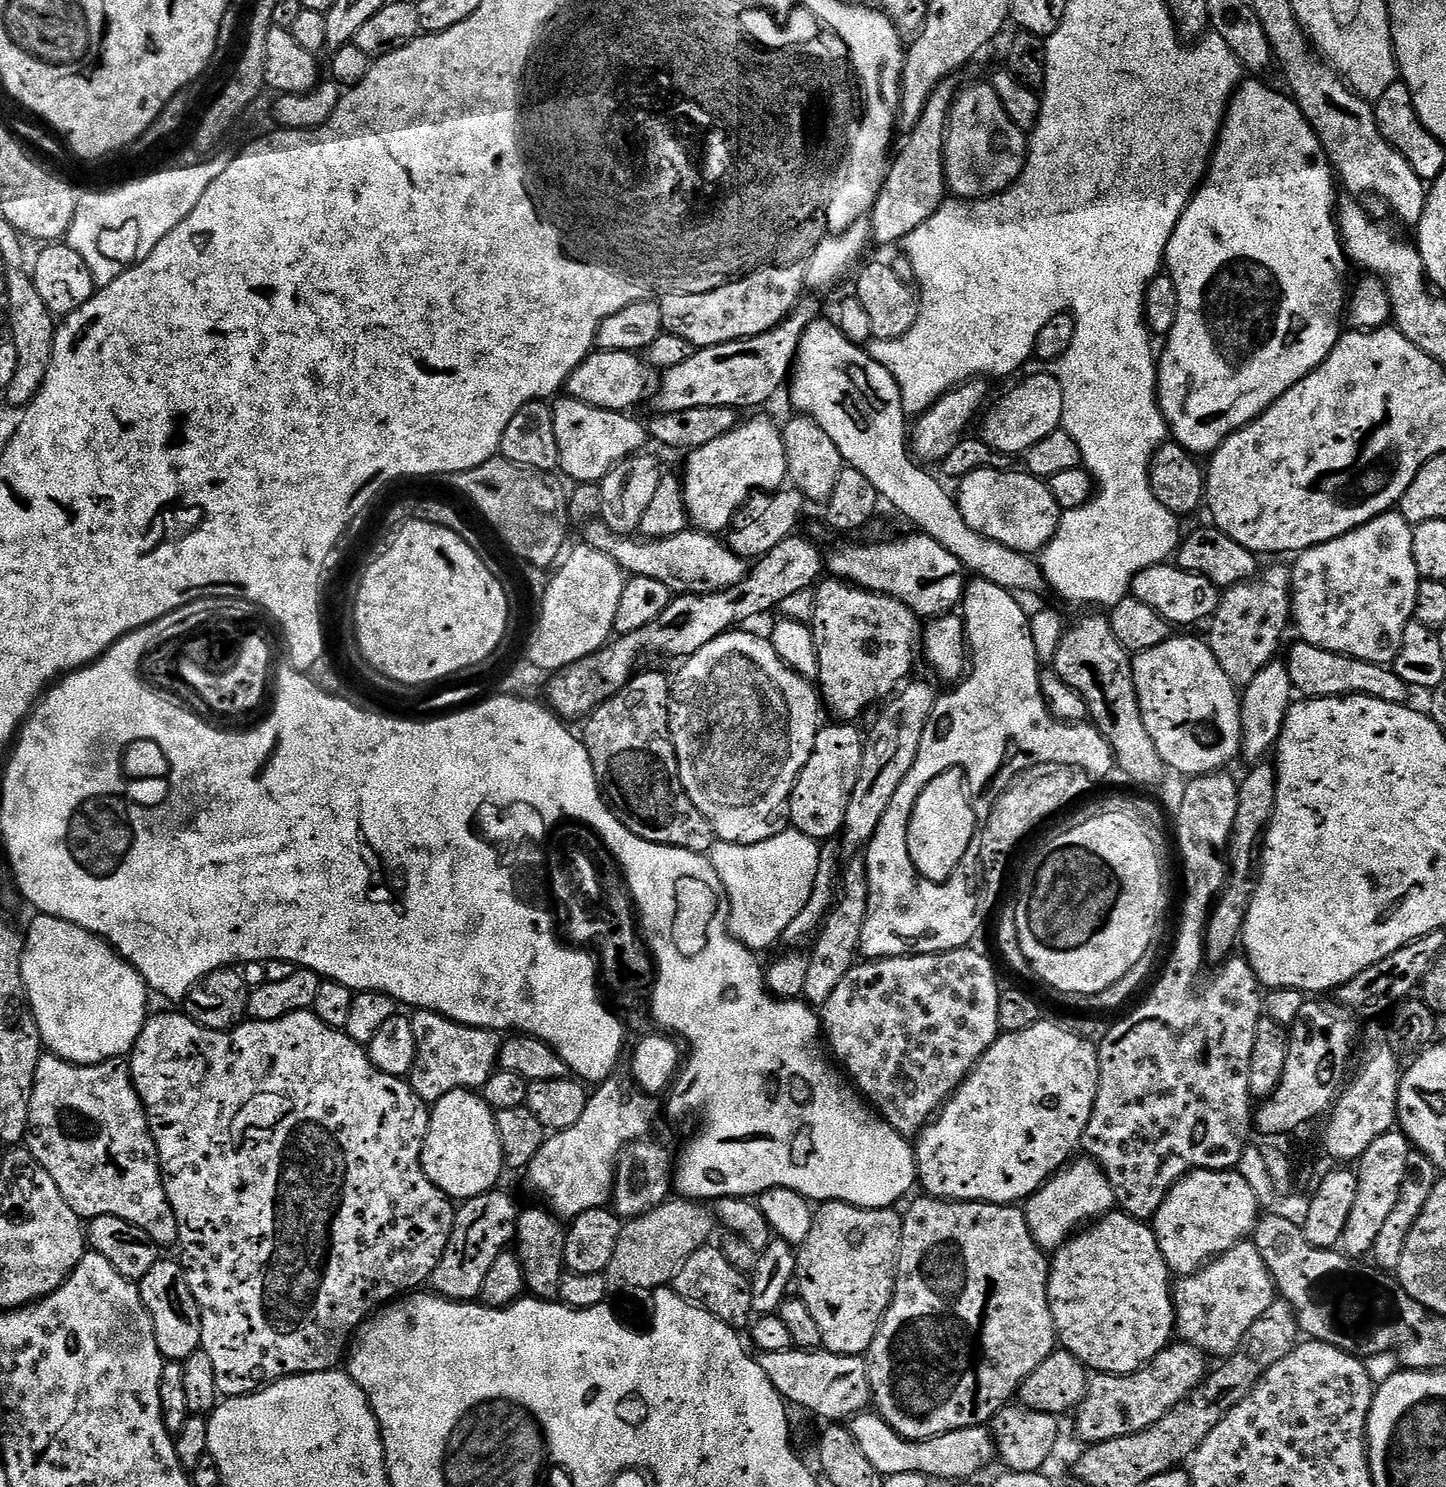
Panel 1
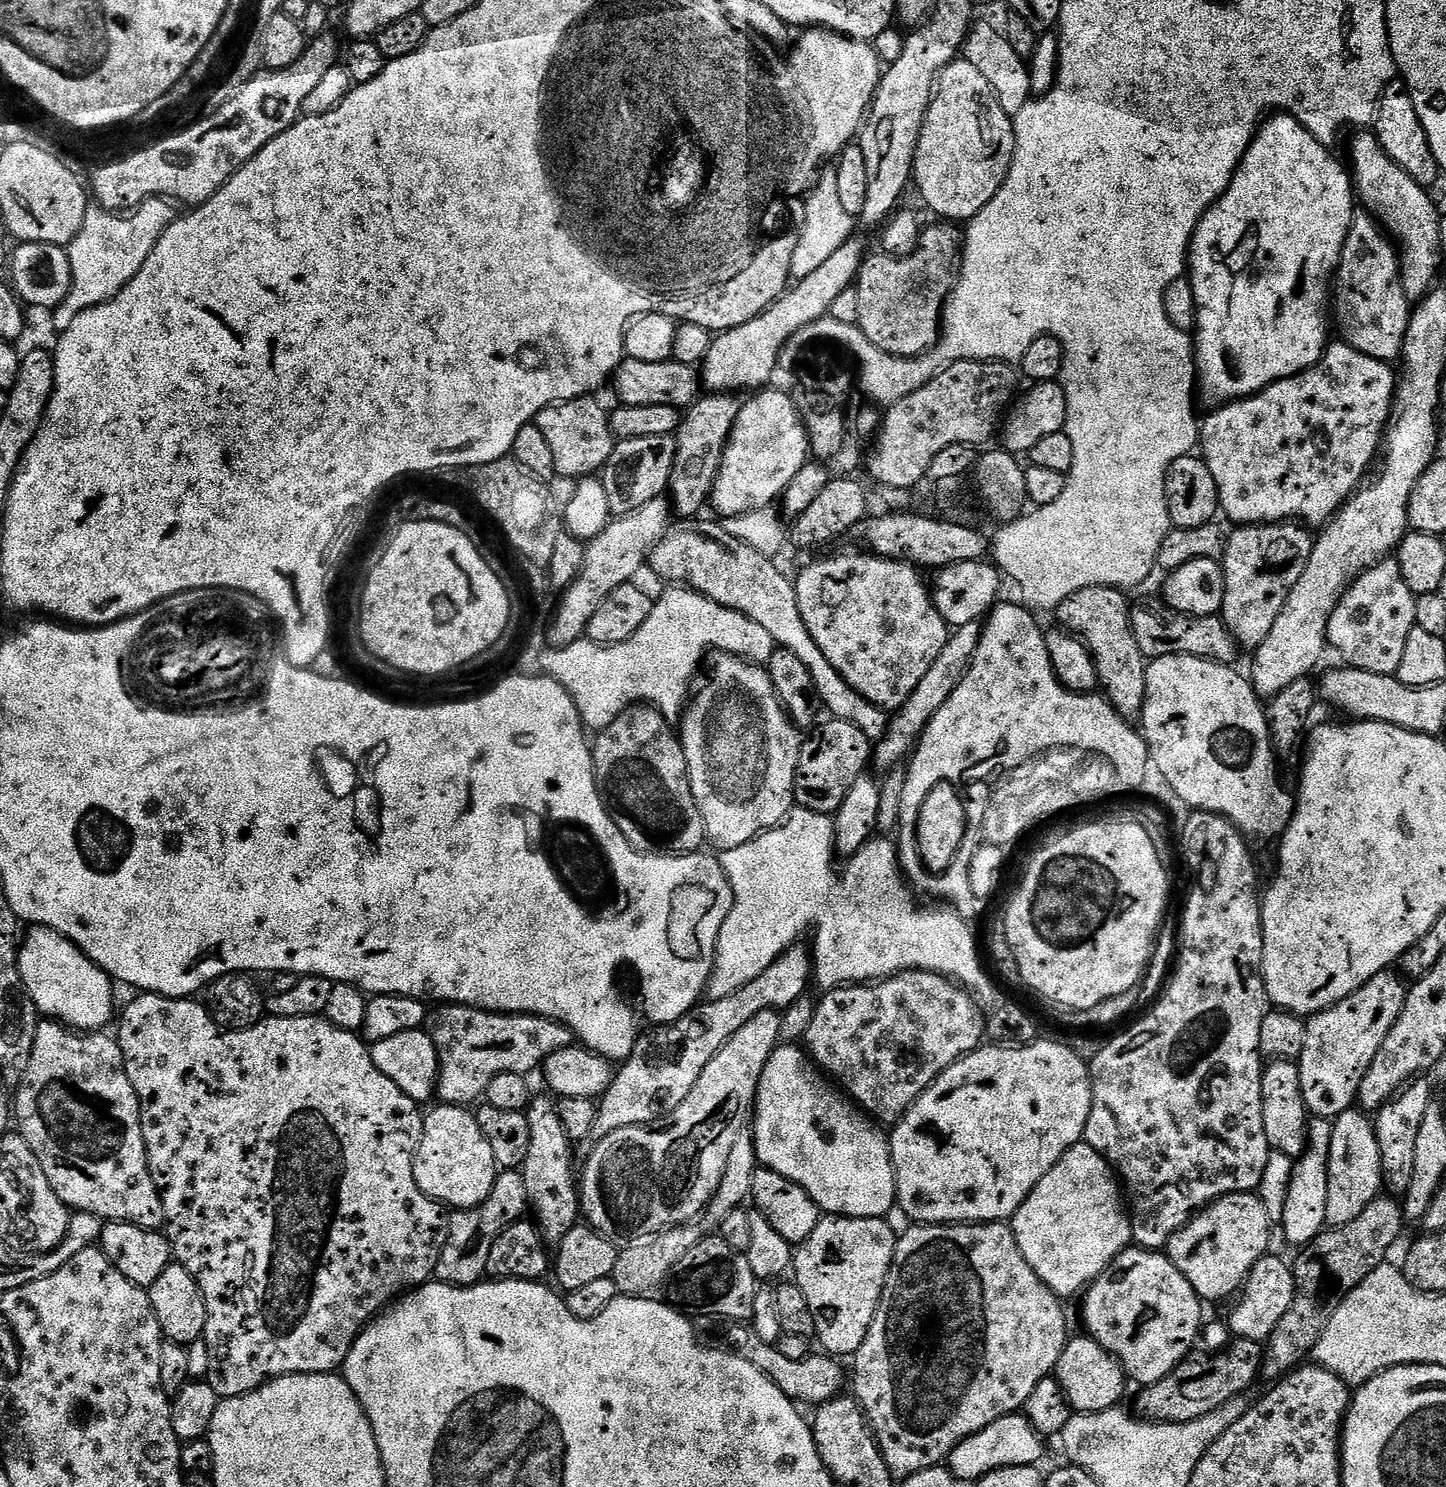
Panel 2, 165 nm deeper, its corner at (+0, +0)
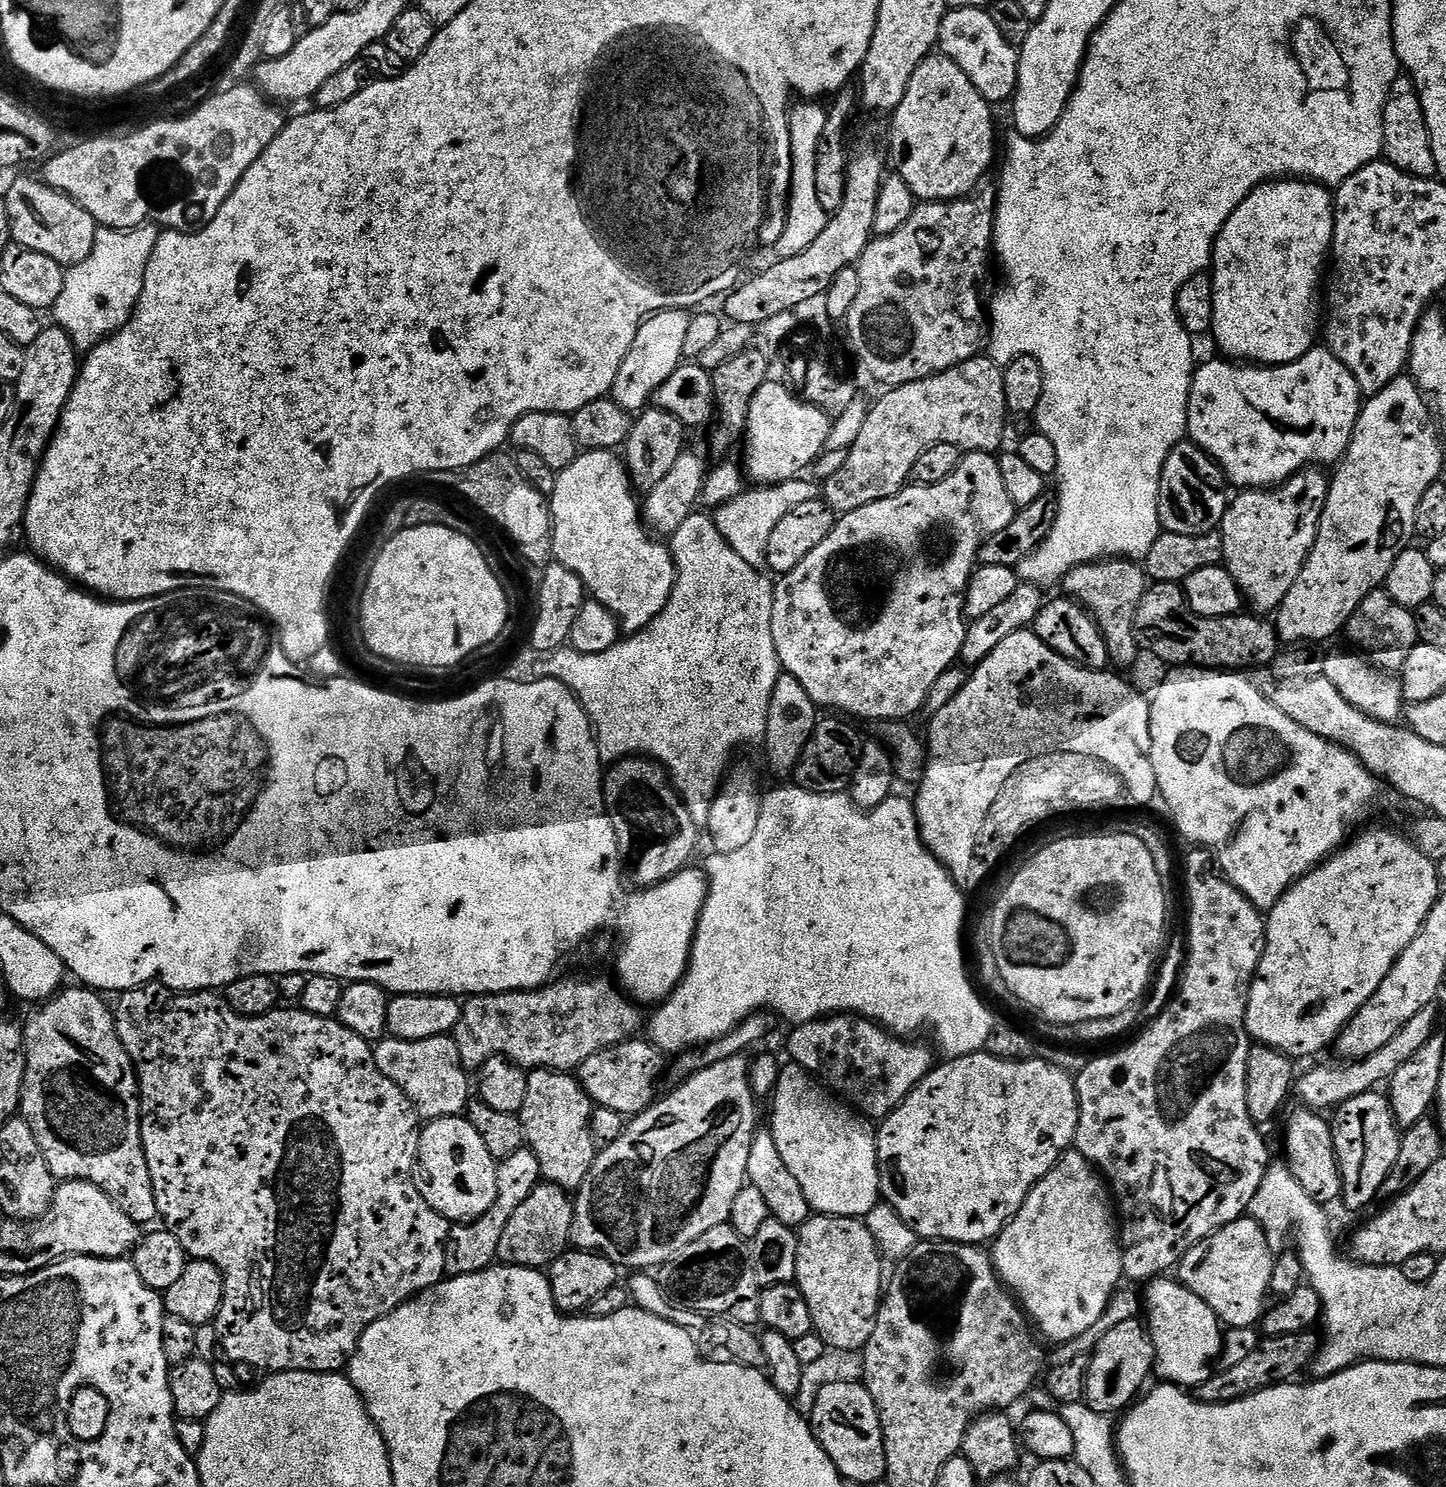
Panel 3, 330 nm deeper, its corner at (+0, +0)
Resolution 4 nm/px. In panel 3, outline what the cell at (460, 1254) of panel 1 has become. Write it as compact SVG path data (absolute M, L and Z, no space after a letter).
M527 1146L519 1148L517 1152L497 1163L496 1197L490 1210L486 1210L486 1214L467 1224L449 1227L448 1240L444 1244L444 1270L449 1277L474 1274L493 1267L498 1250L498 1238L502 1238L502 1230L506 1230L506 1222L510 1222L510 1214L518 1210L518 1206L526 1200L541 1180L538 1160Z

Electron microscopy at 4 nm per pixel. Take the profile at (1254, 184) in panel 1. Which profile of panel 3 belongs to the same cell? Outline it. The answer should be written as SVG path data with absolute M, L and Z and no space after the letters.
M1276 178L1271 182L1259 185L1251 194L1243 200L1230 214L1230 218L1222 226L1222 230L1216 236L1216 245L1212 248L1212 263L1210 275L1212 277L1212 289L1214 290L1214 318L1212 319L1211 339L1216 339L1216 344L1221 348L1225 357L1236 362L1251 362L1256 366L1271 366L1274 364L1289 364L1302 354L1306 354L1317 343L1316 331L1321 331L1322 316L1316 313L1316 291L1321 291L1320 271L1325 271L1326 261L1330 256L1332 235L1334 234L1334 210L1332 209L1334 196L1325 185L1318 184L1303 178Z

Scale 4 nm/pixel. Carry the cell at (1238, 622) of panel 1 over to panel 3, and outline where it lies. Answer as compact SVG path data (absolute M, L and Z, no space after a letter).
M1309 466L1302 472L1295 472L1289 480L1284 483L1276 485L1275 488L1250 488L1241 491L1240 496L1233 495L1231 497L1226 514L1222 518L1220 527L1218 529L1222 542L1224 543L1224 559L1222 561L1223 567L1228 569L1229 574L1234 578L1234 582L1240 588L1240 595L1244 597L1249 605L1253 604L1255 611L1260 614L1272 614L1279 608L1281 602L1286 598L1286 594L1290 594L1290 586L1294 586L1294 582L1298 582L1298 574L1302 570L1302 566L1306 562L1306 558L1310 554L1310 550L1316 541L1316 528L1320 525L1322 518L1322 510L1324 503L1328 497L1328 485L1330 483L1329 477L1323 476L1321 469L1316 466Z

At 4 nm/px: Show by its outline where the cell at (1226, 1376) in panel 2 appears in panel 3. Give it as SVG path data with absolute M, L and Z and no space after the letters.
M1305 1330L1286 1334L1285 1336L1268 1336L1261 1339L1256 1349L1251 1351L1250 1356L1244 1362L1224 1371L1216 1370L1210 1379L1202 1382L1195 1389L1194 1395L1197 1400L1207 1404L1225 1404L1231 1400L1237 1400L1247 1396L1250 1392L1257 1392L1263 1388L1270 1388L1273 1384L1283 1384L1297 1379L1300 1371L1307 1369L1316 1359L1322 1343L1315 1331Z

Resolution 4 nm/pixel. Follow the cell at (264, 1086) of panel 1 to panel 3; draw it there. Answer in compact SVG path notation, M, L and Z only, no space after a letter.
M149 982L140 985L139 988L131 988L129 992L119 993L117 1004L114 1004L114 1015L116 1017L116 1029L118 1038L122 1046L126 1046L126 1054L130 1054L132 1064L136 1068L136 1082L138 1085L138 1095L140 1097L140 1133L142 1134L142 1146L146 1154L146 1162L150 1170L150 1178L154 1186L154 1202L156 1203L157 1217L162 1221L163 1227L182 1242L185 1252L193 1260L209 1260L218 1270L224 1279L224 1297L222 1306L218 1310L215 1318L216 1335L219 1347L232 1360L237 1360L240 1364L249 1364L252 1368L261 1368L264 1374L275 1374L278 1372L338 1372L343 1373L347 1369L348 1361L356 1352L356 1344L362 1338L362 1334L378 1318L390 1314L399 1306L405 1304L419 1292L425 1292L428 1288L439 1284L445 1279L444 1270L444 1244L448 1240L449 1221L445 1220L435 1212L429 1204L418 1194L414 1173L416 1171L416 1151L420 1145L420 1129L416 1114L416 1107L402 1094L386 1074L382 1074L376 1069L376 1063L372 1060L374 1051L373 1045L369 1041L358 1038L346 1026L342 1026L339 1020L318 1014L303 1012L298 1006L280 1006L271 1012L261 1016L238 1016L235 1010L229 1006L227 999L215 991L189 992L187 994L174 994L172 989L165 988L159 982Z

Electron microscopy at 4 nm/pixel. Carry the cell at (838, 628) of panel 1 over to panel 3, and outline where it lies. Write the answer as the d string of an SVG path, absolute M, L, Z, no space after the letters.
M965 452L950 478L937 484L912 482L890 498L882 498L853 512L843 513L830 530L830 534L826 534L826 538L822 538L822 542L818 542L818 546L814 546L814 550L810 550L810 554L806 554L806 558L798 562L798 566L794 566L794 570L783 573L775 581L772 594L772 633L781 669L787 675L798 678L810 698L821 709L837 708L840 711L837 713L847 714L849 717L861 716L864 720L880 720L879 722L904 722L912 718L908 716L915 717L926 702L930 688L938 676L960 660L962 642L966 642L968 633L964 598L968 595L968 583L972 580L972 573L978 567L982 542L998 534L998 530L1006 530L1006 526L1010 526L1010 522L1016 517L1017 511L1016 504L1010 502L1010 494L1006 494L1006 485L1002 483L999 459L990 452Z

